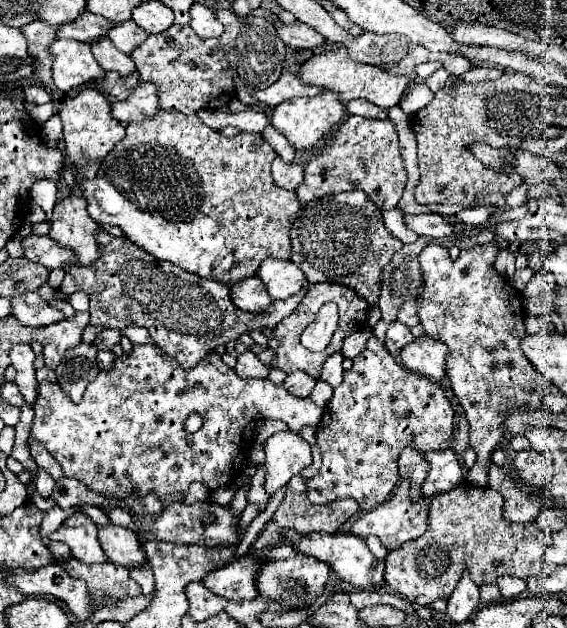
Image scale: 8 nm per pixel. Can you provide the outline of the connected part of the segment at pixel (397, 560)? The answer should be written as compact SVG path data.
M459 483L455 489L435 495L431 499L429 505L429 525L427 531L415 539L415 541L407 541L403 543L399 549L389 551L387 559L385 559L385 583L389 585L389 589L397 595L401 595L403 599L417 603L417 605L431 605L435 599L441 597L449 597L451 591L455 589L457 581L461 579L461 573L465 569L469 569L471 579L479 585L485 583L495 583L497 577L501 575L513 575L513 577L521 577L527 579L531 575L537 575L537 559L539 553L543 551L543 537L545 533L539 531L533 523L509 523L501 517L503 513L503 497L497 495L497 491L489 489L489 487L473 487L471 483Z

